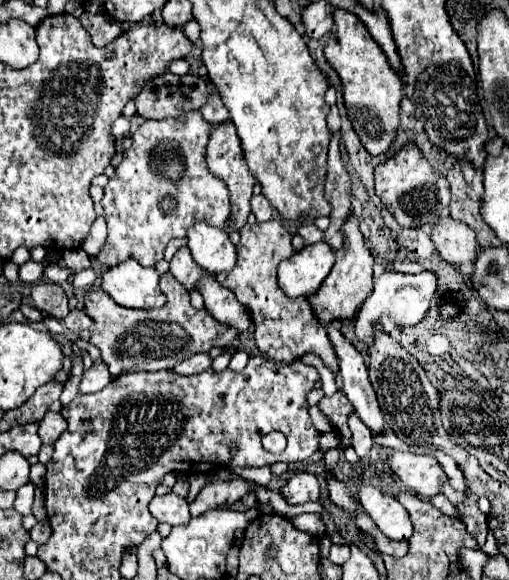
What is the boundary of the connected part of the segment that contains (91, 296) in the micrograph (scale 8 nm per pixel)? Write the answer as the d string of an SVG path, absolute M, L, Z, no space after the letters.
M164 273L160 277L160 289L172 299L160 309L126 309L114 303L102 289L90 289L86 293L86 315L94 321L90 329L90 343L102 353L110 373L118 377L128 371L160 371L174 369L176 363L192 357L194 353L208 353L212 347L228 347L238 337L236 329L220 325L208 309L194 309L190 305L190 293L172 277Z

